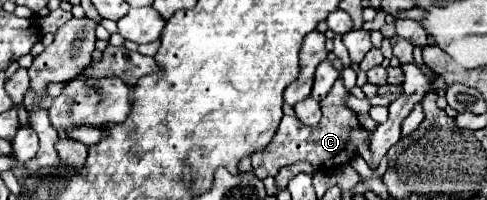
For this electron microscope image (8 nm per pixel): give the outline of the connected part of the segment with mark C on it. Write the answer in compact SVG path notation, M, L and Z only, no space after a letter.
M337 80L335 86L331 88L331 92L321 100L323 118L317 126L305 126L297 116L283 116L273 140L263 150L259 150L251 156L255 176L257 178L277 176L279 168L299 162L299 160L313 162L313 166L319 170L333 170L335 166L349 162L353 158L353 154L357 156L357 154L363 154L365 150L369 150L365 146L367 130L359 124L357 114L353 110L349 110L343 102L343 98L347 94L349 92L343 88L343 82Z

